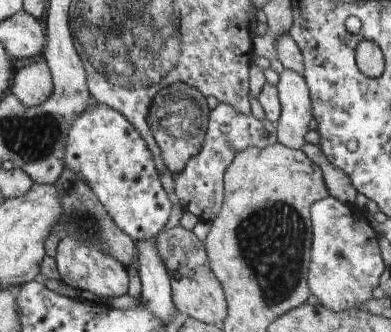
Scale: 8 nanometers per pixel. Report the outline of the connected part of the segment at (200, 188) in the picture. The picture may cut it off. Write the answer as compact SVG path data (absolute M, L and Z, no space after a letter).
M220 103L211 110L205 145L197 156L191 157L182 172L172 175L174 191L181 207L185 211L191 211L199 222L213 222L225 203L225 175L235 156L251 146L261 149L277 141L278 129L274 122L267 118L259 120L251 113L239 113L233 105Z

